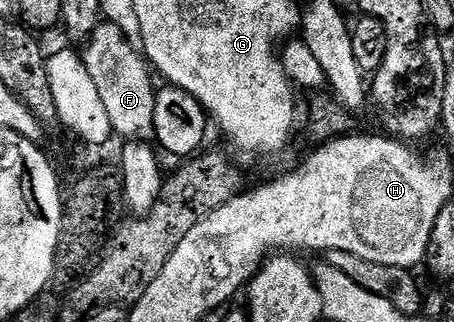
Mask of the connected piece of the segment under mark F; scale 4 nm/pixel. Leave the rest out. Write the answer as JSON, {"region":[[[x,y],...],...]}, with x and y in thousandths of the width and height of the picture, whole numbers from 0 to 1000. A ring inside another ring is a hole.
{"region":[[[240,65],[218,68],[198,118],[187,124],[183,193],[194,214],[194,239],[229,314],[238,351],[244,410],[271,419],[278,438],[330,438],[339,432],[339,301],[344,267],[330,248],[333,211],[302,143],[286,137],[273,102]]]}

